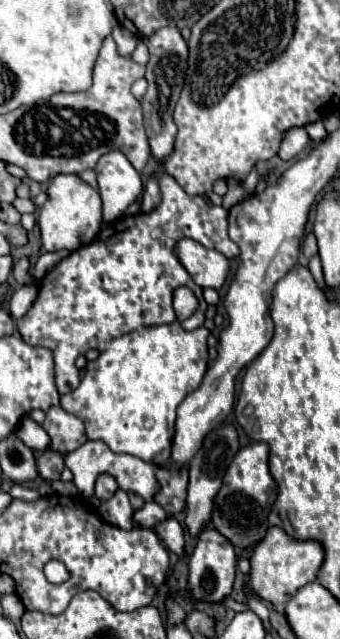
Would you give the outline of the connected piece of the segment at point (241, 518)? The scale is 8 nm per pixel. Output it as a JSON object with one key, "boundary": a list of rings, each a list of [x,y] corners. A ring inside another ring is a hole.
{"boundary":[[[252,443],[240,449],[240,453],[236,453],[236,457],[232,459],[228,473],[224,475],[224,489],[214,499],[210,527],[224,535],[236,549],[252,549],[266,537],[266,531],[270,527],[268,515],[272,511],[276,495],[278,485],[268,471],[268,445]]]}

